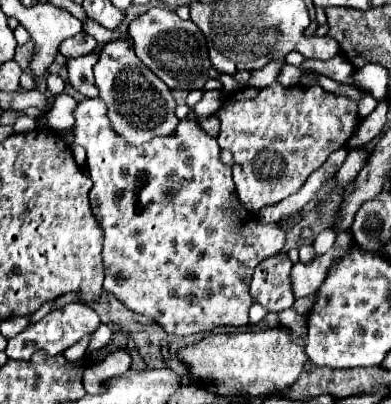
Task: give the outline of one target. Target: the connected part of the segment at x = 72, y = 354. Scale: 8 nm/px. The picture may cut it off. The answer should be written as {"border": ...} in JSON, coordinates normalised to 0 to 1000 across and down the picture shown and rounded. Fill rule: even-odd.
{"border":[[[217,832],[217,837],[212,837],[202,851],[182,856],[171,871],[161,871],[166,891],[207,891],[207,886],[217,881],[217,861],[223,861],[223,847],[228,847],[228,837],[233,837],[233,832]]]}

